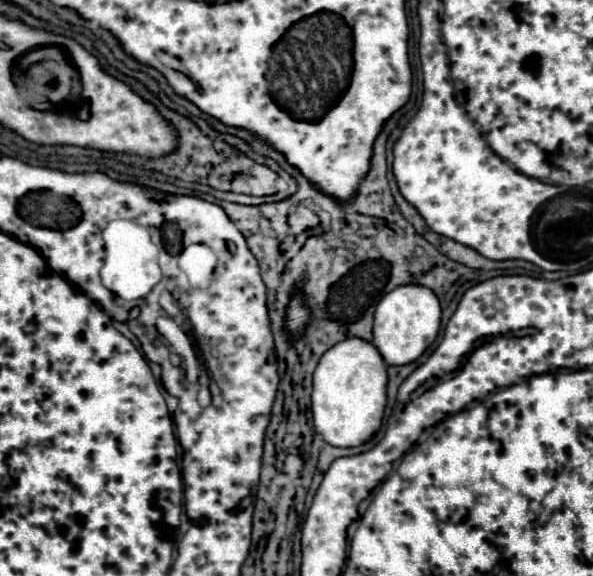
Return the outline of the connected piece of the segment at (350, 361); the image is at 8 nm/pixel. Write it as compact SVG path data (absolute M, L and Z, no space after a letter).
M346 338L334 344L320 358L314 372L312 416L316 432L332 446L360 446L378 432L386 408L386 364L378 348L360 338Z

